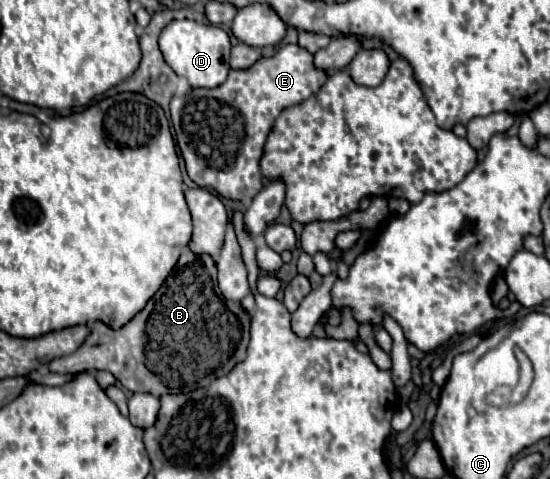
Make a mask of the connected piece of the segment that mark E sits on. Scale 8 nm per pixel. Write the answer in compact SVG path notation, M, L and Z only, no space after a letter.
M286 44L272 56L260 56L252 68L230 70L228 80L218 88L194 88L184 98L174 96L170 102L172 124L188 176L222 198L256 196L262 190L260 158L274 120L282 110L314 96L326 80L328 72L320 72L312 64L312 54L306 48Z

